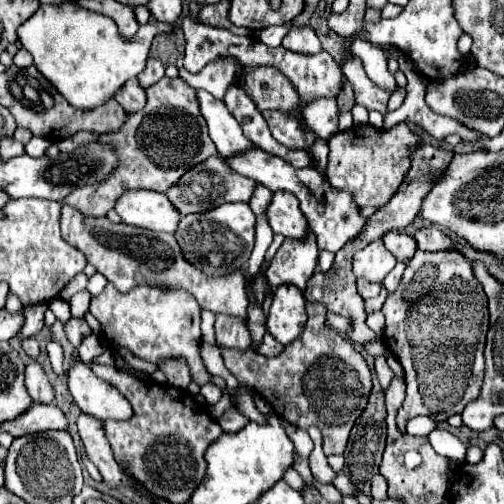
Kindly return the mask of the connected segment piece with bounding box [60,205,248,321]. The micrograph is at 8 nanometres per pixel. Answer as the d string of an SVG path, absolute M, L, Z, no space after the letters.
M64 205L62 207L62 237L72 243L74 247L78 247L88 263L92 263L112 285L116 285L118 291L130 291L136 285L154 285L154 287L162 287L162 289L186 289L190 291L202 309L212 311L212 313L222 313L222 315L236 315L240 319L248 319L248 297L246 297L246 279L242 275L242 271L234 271L230 275L224 277L206 277L200 269L192 267L184 257L182 251L174 239L174 235L170 233L156 233L156 231L148 231L148 229L140 229L140 227L132 227L126 223L110 223L106 217L84 217L80 211L76 211L74 207Z

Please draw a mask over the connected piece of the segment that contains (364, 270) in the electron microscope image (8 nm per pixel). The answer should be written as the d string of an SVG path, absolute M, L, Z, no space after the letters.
M380 239L368 243L354 255L354 275L362 279L366 277L370 283L382 283L382 279L392 271L394 265L396 265L394 255L386 251Z

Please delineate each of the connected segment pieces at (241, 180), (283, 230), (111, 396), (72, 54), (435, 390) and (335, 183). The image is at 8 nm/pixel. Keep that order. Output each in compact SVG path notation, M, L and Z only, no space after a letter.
M210 157L204 163L200 163L198 167L192 167L190 171L186 171L186 175L182 175L182 179L178 179L178 183L174 183L174 187L170 187L166 191L166 197L170 199L170 203L174 203L174 207L180 215L190 215L190 213L210 211L228 201L248 203L250 195L254 191L254 185L256 185L254 179L234 173L220 157Z
M274 191L270 207L266 209L268 223L274 233L284 237L304 237L308 221L300 211L298 199L286 191Z
M76 359L68 369L68 387L82 413L100 421L126 421L132 417L132 407L126 397L120 395L120 391L116 391L110 383L98 379L80 359Z
M62 3L60 7L56 5L40 5L40 9L18 29L18 39L22 43L22 47L34 57L34 65L36 69L56 87L56 91L76 109L94 109L100 107L102 103L108 103L110 99L114 99L114 95L124 87L126 81L138 77L144 69L146 69L146 61L148 61L148 53L150 53L150 43L152 37L164 31L170 31L174 25L166 25L166 23L158 23L154 19L150 19L146 25L142 25L138 29L138 33L132 39L126 39L122 35L118 35L116 23L114 19L76 7L74 3Z
M446 249L438 253L416 251L414 259L408 263L402 281L394 293L384 301L382 313L386 315L384 343L392 351L392 355L402 363L406 371L406 399L398 409L398 427L404 429L406 421L416 415L426 415L436 423L446 421L454 413L462 413L466 403L478 399L478 391L482 389L484 379L484 345L486 331L490 323L488 299L474 277L472 261L468 261L460 251Z
M398 123L388 131L370 129L370 125L354 125L346 131L338 131L328 139L328 171L326 177L334 189L350 191L358 207L384 207L394 191L398 191L408 167L410 167L410 147L418 143L418 137L410 133L406 123Z

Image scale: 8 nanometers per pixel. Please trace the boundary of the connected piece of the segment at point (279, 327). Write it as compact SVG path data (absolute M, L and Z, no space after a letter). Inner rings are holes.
M282 285L274 291L266 329L282 345L292 343L306 325L306 299L298 287Z

